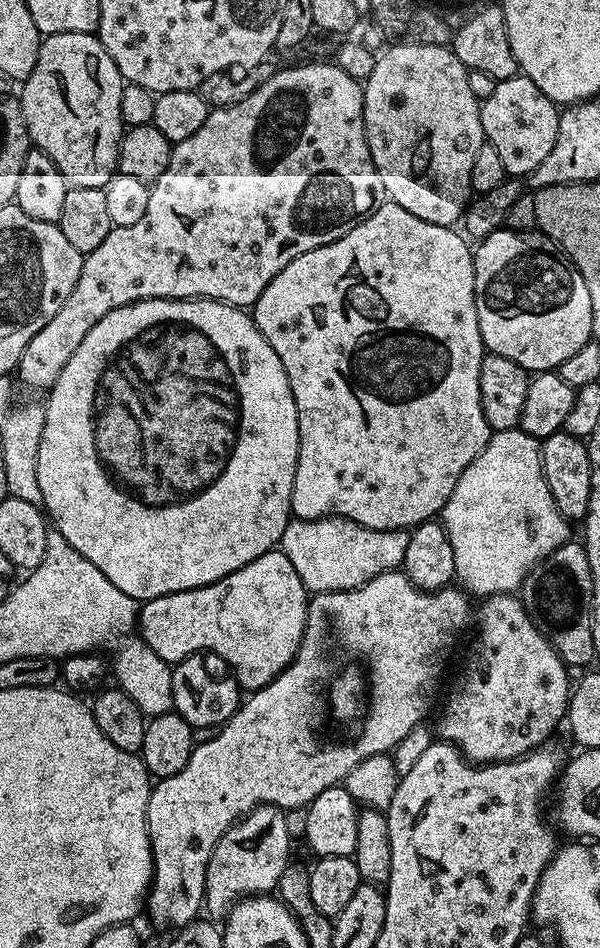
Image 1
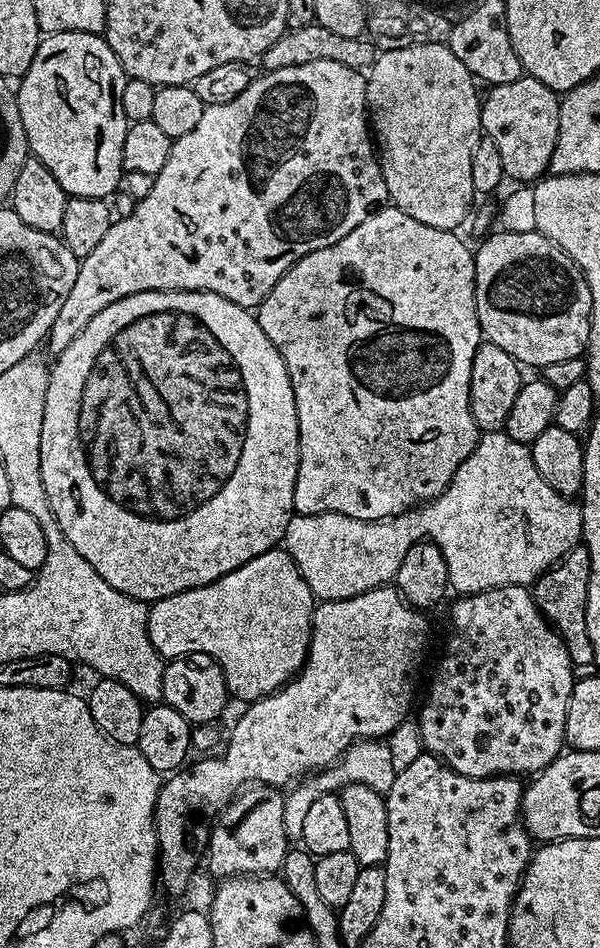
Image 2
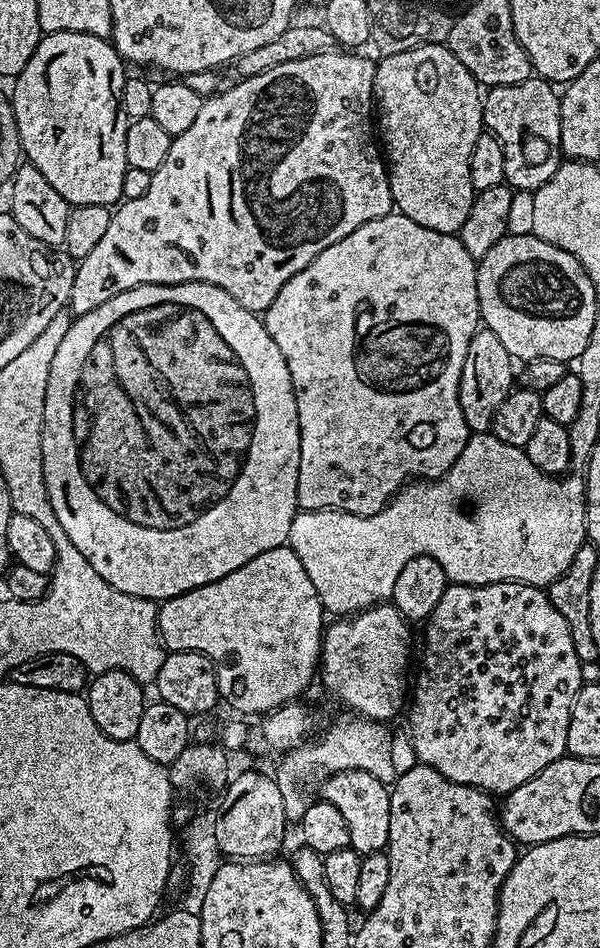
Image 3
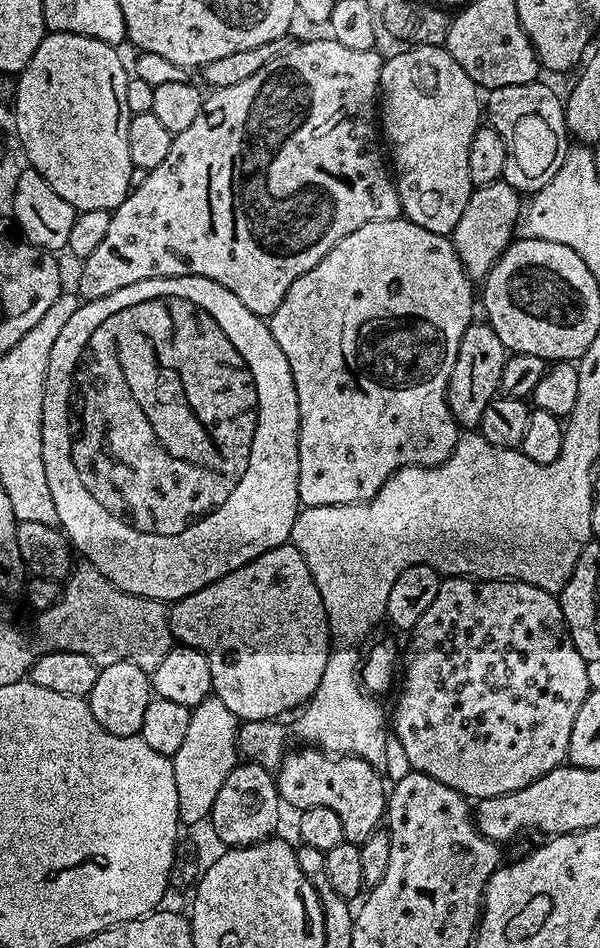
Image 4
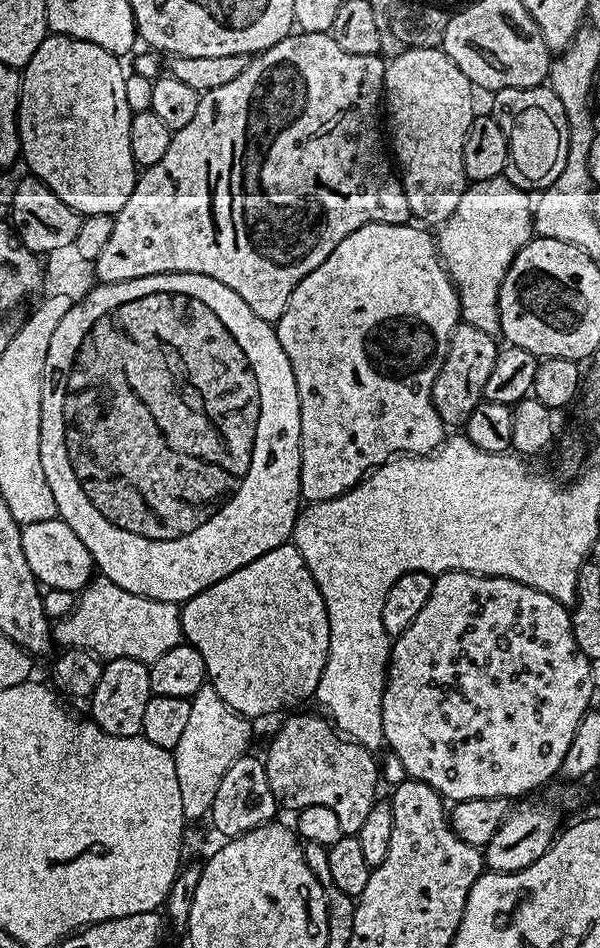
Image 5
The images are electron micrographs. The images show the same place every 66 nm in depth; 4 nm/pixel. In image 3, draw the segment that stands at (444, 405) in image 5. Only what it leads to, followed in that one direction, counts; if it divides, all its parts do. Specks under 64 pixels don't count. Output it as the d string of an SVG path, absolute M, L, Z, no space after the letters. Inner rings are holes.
M481 327L474 334L474 338L470 338L470 350L466 350L466 366L462 366L458 390L462 418L466 418L469 433L487 432L491 429L494 414L498 414L498 406L502 406L502 402L506 402L506 398L514 390L512 364L514 365L514 358L506 350L506 346L502 346L498 334Z

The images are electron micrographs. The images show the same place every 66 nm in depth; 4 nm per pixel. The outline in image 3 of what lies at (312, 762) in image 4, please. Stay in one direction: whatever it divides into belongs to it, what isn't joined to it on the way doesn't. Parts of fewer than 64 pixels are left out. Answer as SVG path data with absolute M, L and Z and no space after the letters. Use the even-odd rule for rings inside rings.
M346 770L334 772L323 781L318 788L319 799L338 806L342 818L346 818L346 826L350 826L350 847L361 856L372 852L383 852L388 847L390 838L390 798L389 785L378 782L374 774L366 774L362 770Z

